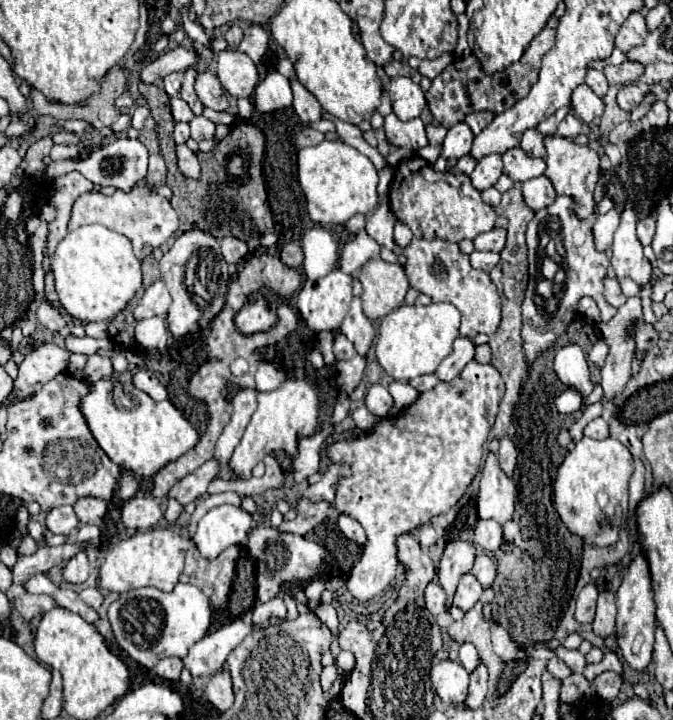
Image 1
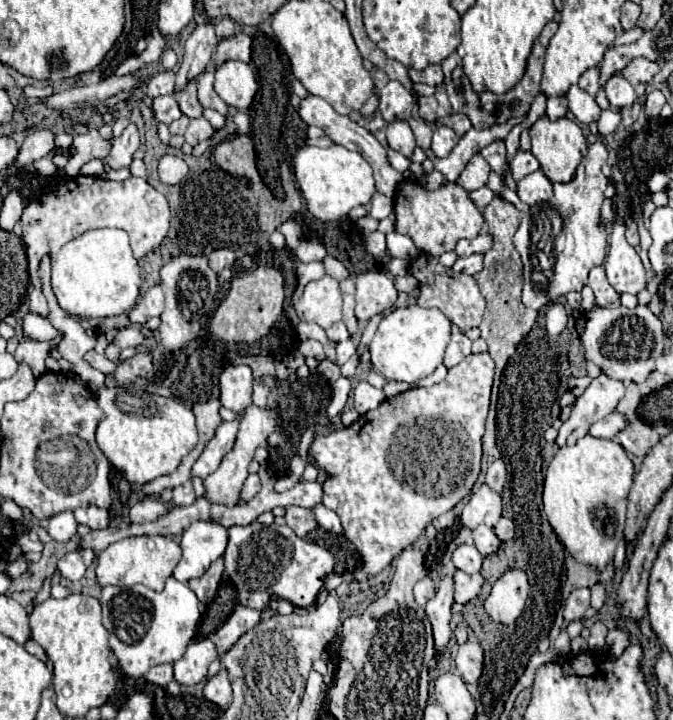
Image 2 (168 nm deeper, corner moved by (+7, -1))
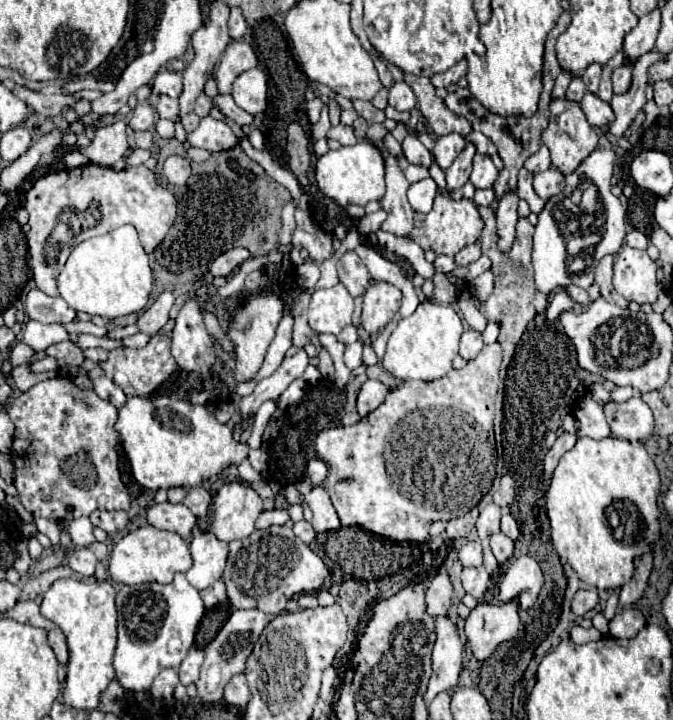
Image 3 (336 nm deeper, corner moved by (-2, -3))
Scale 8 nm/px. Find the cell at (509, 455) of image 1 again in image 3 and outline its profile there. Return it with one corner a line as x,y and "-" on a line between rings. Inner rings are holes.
504,475
500,479
500,489
494,493
494,503
500,507
508,507
515,500
515,482
510,475

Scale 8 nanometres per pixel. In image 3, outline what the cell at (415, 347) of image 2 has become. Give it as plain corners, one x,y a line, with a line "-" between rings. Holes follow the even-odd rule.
426,299
410,317
404,317
392,331
382,359
382,367
390,371
396,379
440,379
452,369
452,359
458,355
460,335
462,321
454,307
430,303

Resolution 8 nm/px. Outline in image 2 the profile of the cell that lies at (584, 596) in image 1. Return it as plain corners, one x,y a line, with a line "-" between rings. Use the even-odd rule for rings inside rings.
575,589
565,603
565,621
581,621
589,607
589,589

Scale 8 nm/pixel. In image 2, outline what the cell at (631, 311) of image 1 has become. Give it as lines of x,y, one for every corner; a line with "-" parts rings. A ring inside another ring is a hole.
605,373
595,377
585,393
577,399
571,417
561,425
555,443
563,447
573,445
579,437
585,437
595,421
601,421
615,411
619,399
623,397
623,391
623,381
609,379

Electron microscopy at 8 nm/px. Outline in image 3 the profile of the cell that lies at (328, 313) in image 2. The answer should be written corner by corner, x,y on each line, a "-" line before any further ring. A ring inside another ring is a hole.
338,283
330,289
318,289
312,293
308,303
308,323
316,333
338,335
346,325
352,323
354,297
348,289

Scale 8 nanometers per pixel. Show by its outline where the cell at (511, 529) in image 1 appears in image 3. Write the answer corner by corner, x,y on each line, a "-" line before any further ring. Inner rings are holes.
508,509
502,511
502,523
500,523
500,525
502,525
502,533
504,533
504,535
508,535
508,537
514,539
514,541
518,539
518,533
520,533
520,531
518,531
518,523
516,523
516,519
510,515

